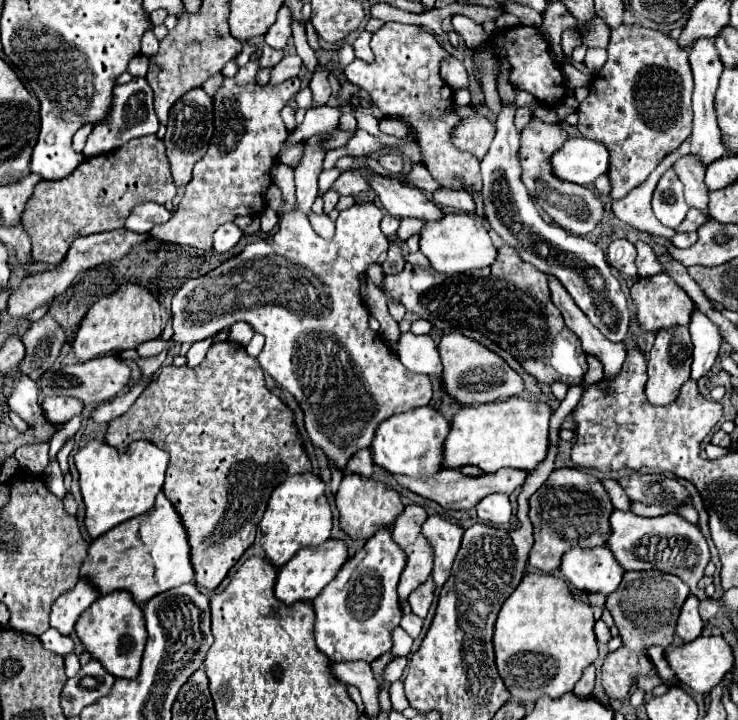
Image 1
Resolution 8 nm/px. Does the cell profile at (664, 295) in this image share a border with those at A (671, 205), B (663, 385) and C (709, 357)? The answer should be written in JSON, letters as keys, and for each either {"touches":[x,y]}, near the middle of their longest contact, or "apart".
{"A":"apart","B":{"touches":[671,327]},"C":{"touches":[690,314]}}

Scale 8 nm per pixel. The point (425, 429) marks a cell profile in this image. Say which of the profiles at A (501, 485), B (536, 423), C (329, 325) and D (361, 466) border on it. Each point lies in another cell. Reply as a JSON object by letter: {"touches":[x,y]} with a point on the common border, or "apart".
{"A":{"touches":[419,475]},"B":{"touches":[442,444]},"C":{"touches":[394,415]},"D":{"touches":[371,456]}}

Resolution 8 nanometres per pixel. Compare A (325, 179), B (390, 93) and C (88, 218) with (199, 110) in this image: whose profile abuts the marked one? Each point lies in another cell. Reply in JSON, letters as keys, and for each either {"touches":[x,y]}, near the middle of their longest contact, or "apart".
{"A":"apart","B":"apart","C":{"touches":[169,166]}}

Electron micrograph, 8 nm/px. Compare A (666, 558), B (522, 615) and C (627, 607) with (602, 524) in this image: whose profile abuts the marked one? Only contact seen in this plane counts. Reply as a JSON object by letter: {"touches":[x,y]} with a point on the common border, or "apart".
{"A":{"touches":[609,533]},"B":{"touches":[543,571]},"C":"apart"}

